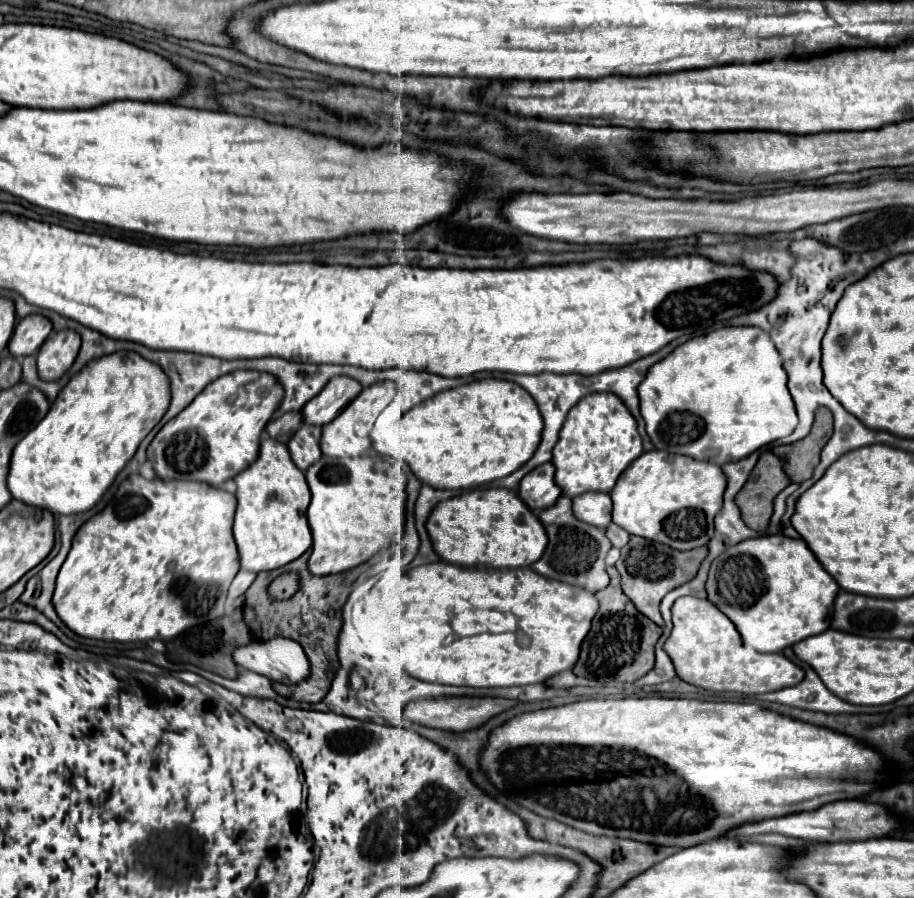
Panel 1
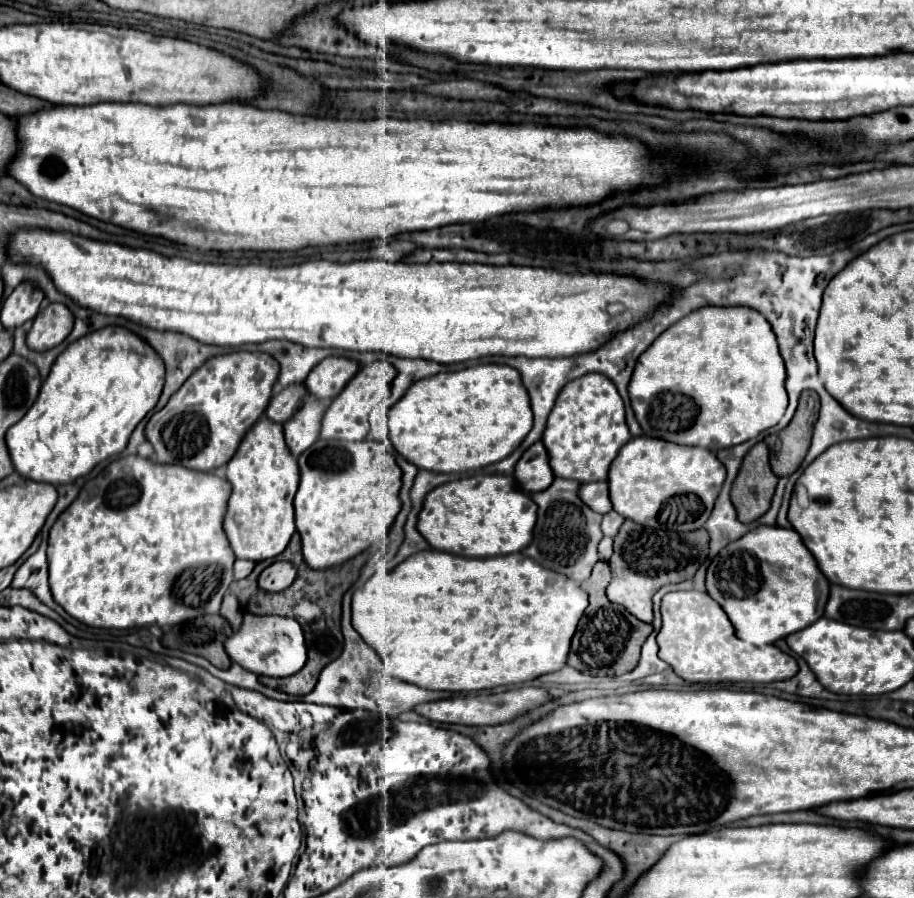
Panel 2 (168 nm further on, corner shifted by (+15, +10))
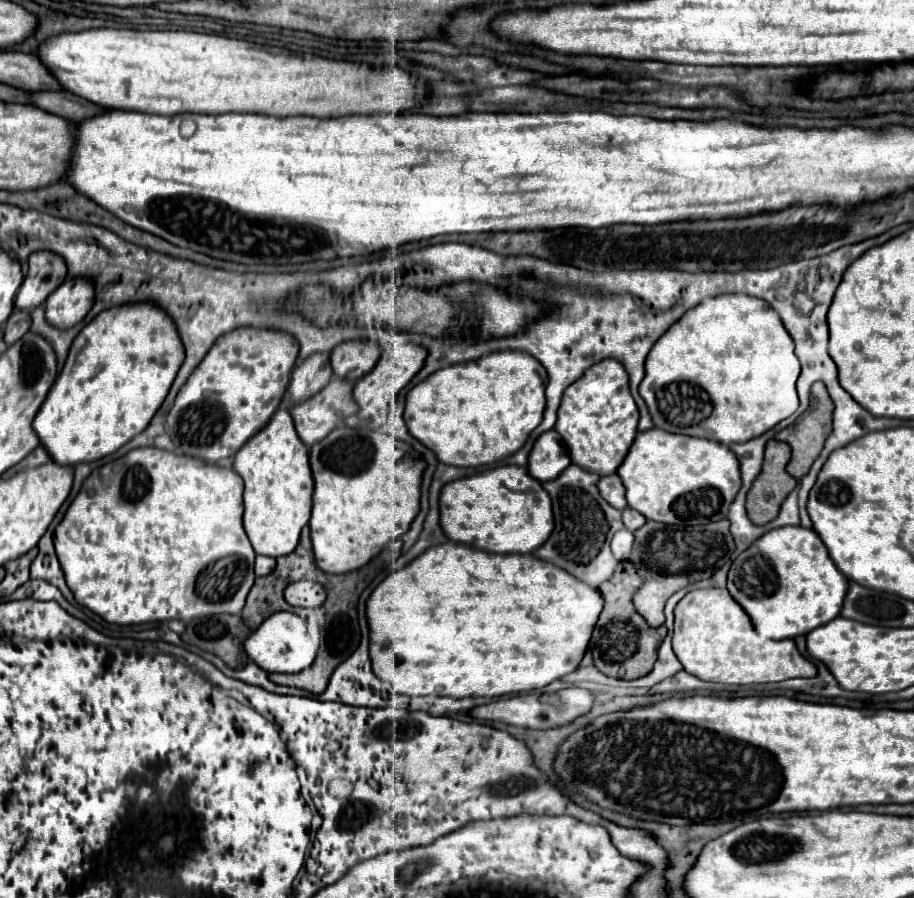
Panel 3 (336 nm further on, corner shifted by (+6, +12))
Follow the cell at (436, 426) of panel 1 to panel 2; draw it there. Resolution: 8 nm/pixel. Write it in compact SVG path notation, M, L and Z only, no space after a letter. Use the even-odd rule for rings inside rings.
M479 364L423 378L389 410L395 450L417 468L445 474L477 470L507 458L525 440L531 424L533 412L521 374L505 364Z

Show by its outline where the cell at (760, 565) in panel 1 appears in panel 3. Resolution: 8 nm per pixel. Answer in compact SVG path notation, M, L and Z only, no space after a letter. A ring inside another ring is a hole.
M782 526L766 532L736 556L728 572L726 588L746 610L756 632L772 640L784 640L804 636L836 618L842 608L848 580L838 572L814 530Z

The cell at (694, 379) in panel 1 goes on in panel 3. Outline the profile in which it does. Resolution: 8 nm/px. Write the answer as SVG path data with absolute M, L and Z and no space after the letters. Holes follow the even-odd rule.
M728 294L704 300L686 312L682 320L674 322L662 338L658 338L646 358L646 376L640 384L640 396L644 398L656 428L734 444L762 436L766 430L796 412L798 376L800 362L794 354L794 342L774 308L760 298Z

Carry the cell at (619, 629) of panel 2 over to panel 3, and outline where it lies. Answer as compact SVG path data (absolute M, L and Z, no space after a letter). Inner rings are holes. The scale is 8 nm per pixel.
M620 562L614 574L600 584L600 592L604 596L604 610L590 638L590 652L594 658L594 666L606 676L624 678L624 680L646 676L656 662L658 644L666 636L666 626L660 628L648 626L646 620L632 606L632 594L638 590L640 584L642 580L634 572L634 564L630 562Z

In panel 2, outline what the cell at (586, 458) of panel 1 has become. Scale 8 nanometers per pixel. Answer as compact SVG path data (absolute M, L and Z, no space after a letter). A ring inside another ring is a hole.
M597 372L585 374L585 376L569 382L559 392L557 402L555 402L555 406L547 418L547 428L543 432L543 444L549 450L549 464L555 472L555 476L577 480L581 484L595 482L595 480L607 480L607 470L609 470L611 462L615 460L621 446L627 444L629 440L631 440L631 434L629 434L629 428L625 422L623 400L621 400L615 384Z

